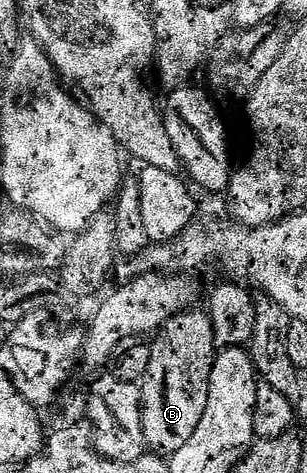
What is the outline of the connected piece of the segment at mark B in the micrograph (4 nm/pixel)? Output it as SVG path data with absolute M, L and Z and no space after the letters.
M196 309L174 314L153 335L148 368L140 379L144 440L151 451L166 456L192 436L196 424L200 424L200 416L204 416L204 404L208 400L208 376L214 363L216 343L209 317Z

